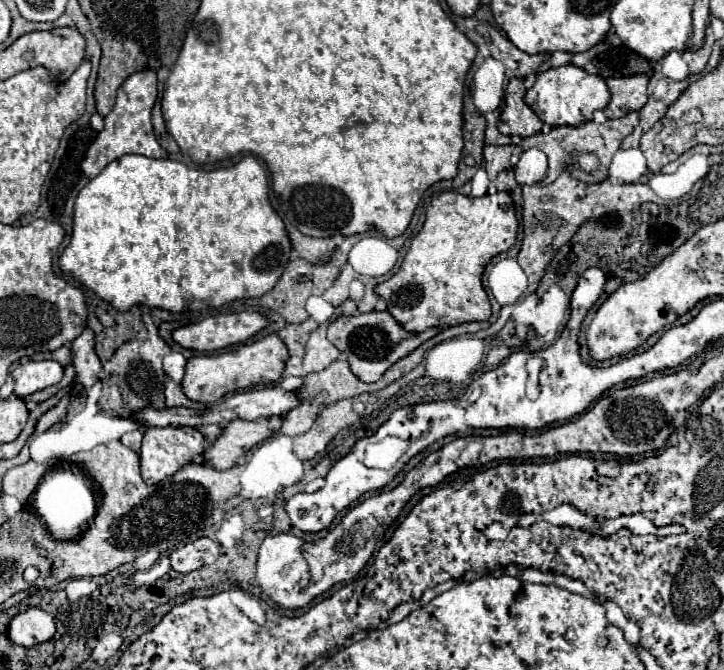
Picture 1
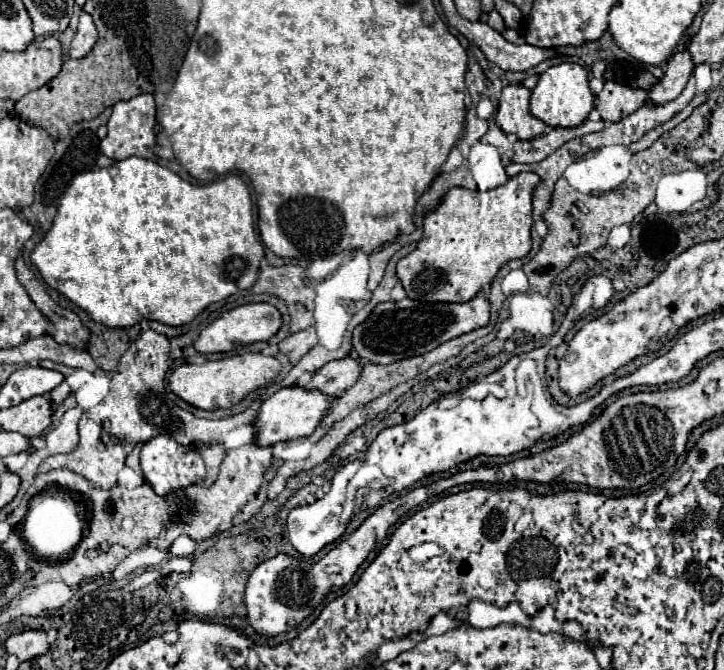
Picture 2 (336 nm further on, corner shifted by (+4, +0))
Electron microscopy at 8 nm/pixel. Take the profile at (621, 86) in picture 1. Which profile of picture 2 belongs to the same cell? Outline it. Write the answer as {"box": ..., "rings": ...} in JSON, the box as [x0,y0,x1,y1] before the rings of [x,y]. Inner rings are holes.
{"box":[597,81,649,121],"rings":[[[607,81],[603,91],[597,95],[597,111],[603,121],[621,121],[623,117],[637,111],[649,93],[643,89],[633,89],[615,81]]]}

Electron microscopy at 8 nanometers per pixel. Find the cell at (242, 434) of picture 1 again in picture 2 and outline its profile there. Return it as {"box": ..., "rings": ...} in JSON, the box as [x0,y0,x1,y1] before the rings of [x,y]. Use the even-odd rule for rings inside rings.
{"box":[253,387,331,447],"rings":[[[285,387],[279,389],[275,395],[265,399],[253,419],[253,427],[257,431],[255,443],[259,447],[269,447],[281,441],[293,441],[299,437],[309,437],[315,427],[319,425],[321,417],[327,413],[331,399],[321,391],[305,391],[301,387]]]}

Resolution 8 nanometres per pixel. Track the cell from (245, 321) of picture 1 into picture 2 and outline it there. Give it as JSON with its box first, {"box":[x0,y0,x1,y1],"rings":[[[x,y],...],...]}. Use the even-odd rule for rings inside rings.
{"box":[193,303,281,353],"rings":[[[249,303],[249,305],[241,305],[235,307],[231,311],[227,311],[225,315],[217,317],[213,323],[209,323],[199,337],[195,339],[193,347],[199,353],[227,353],[239,345],[249,345],[255,341],[267,341],[271,339],[281,327],[281,313],[269,305],[269,303]]]}

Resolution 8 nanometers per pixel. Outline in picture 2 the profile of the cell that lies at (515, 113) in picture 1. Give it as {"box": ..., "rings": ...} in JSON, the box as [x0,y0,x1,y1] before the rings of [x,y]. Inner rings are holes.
{"box":[495,85,545,139],"rings":[[[507,85],[499,97],[499,109],[495,123],[505,133],[515,133],[519,139],[535,139],[543,133],[545,123],[529,113],[529,95],[527,87]]]}

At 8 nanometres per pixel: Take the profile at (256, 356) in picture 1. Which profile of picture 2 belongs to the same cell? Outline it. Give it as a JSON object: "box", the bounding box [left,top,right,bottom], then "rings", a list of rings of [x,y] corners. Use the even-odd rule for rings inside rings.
{"box":[169,351,281,409],"rings":[[[247,351],[243,355],[231,355],[215,361],[205,361],[199,365],[181,365],[169,377],[171,391],[199,409],[225,409],[237,405],[249,391],[257,389],[259,385],[269,383],[281,371],[281,363],[275,357]]]}

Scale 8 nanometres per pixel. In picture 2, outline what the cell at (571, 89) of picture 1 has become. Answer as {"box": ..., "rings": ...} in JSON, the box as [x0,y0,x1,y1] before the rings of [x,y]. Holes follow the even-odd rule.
{"box":[531,63,593,127],"rings":[[[559,63],[539,75],[537,87],[531,91],[531,115],[551,127],[579,127],[593,109],[593,93],[589,89],[587,69],[577,63]]]}

